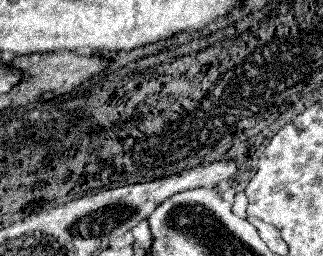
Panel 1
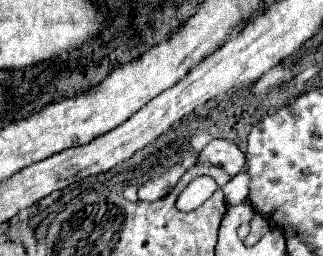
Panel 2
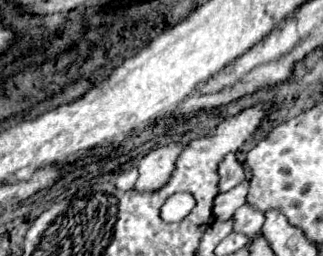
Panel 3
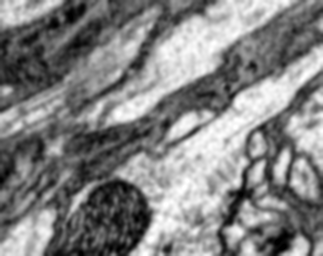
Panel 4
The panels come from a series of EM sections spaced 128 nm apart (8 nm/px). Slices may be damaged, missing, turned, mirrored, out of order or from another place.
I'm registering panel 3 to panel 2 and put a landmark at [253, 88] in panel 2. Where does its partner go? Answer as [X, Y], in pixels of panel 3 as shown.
[252, 107]

